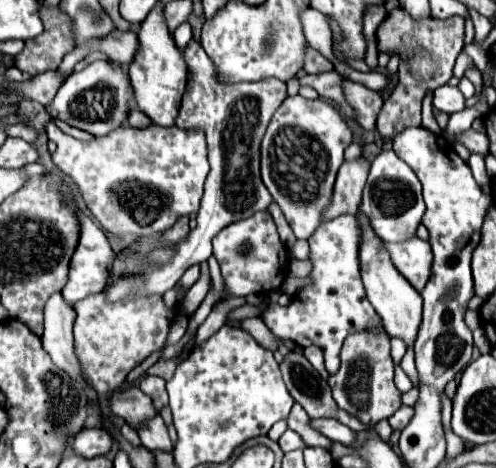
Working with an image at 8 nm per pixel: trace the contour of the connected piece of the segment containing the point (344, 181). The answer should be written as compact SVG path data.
M364 157L342 163L338 177L336 177L332 203L328 205L328 209L324 213L328 221L342 213L352 213L352 215L358 213L368 171L370 171L370 161Z

